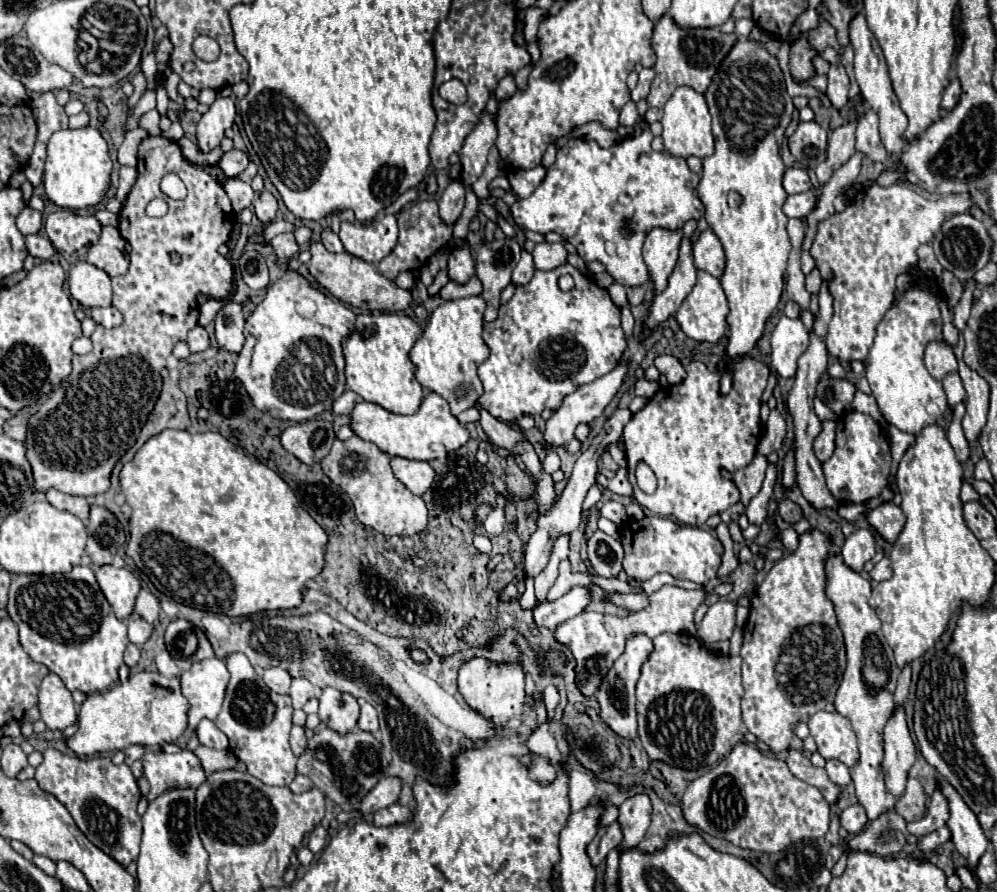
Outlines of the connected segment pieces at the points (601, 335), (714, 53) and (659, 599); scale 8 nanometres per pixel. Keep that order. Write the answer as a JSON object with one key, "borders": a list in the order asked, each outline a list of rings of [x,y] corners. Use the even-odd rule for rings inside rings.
{"borders":[[[[562,264],[548,272],[536,270],[528,286],[516,286],[510,302],[500,306],[498,318],[494,322],[484,322],[484,342],[490,348],[490,356],[478,366],[478,376],[484,384],[484,394],[480,396],[478,406],[486,408],[502,422],[520,418],[520,414],[534,416],[546,408],[558,410],[564,396],[614,370],[626,350],[626,336],[620,326],[620,308],[612,302],[606,288],[600,288],[570,264]],[[562,274],[570,274],[574,278],[574,288],[570,292],[564,292],[558,286],[558,278]]],[[[664,14],[654,28],[652,36],[652,48],[656,52],[656,78],[650,86],[650,94],[646,98],[648,112],[644,114],[646,122],[652,124],[662,118],[662,108],[672,96],[672,92],[678,86],[692,86],[696,92],[704,94],[708,84],[712,82],[712,76],[718,72],[720,64],[724,62],[724,56],[732,50],[732,44],[738,42],[738,34],[724,34],[720,28],[680,28],[668,14]]],[[[662,586],[658,592],[654,592],[650,598],[650,606],[644,612],[628,614],[628,616],[612,616],[612,614],[598,614],[598,612],[580,612],[578,616],[566,620],[560,624],[554,632],[554,638],[564,644],[574,660],[574,672],[576,672],[576,686],[582,692],[582,696],[594,696],[612,668],[612,664],[624,654],[624,644],[628,642],[628,636],[646,634],[650,638],[656,638],[658,634],[666,632],[688,632],[696,634],[694,626],[694,612],[696,608],[706,600],[710,590],[684,590],[678,586]]]]}

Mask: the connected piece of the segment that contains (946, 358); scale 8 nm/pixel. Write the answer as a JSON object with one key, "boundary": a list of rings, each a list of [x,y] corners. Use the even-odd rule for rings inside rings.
{"boundary":[[[928,342],[924,348],[924,364],[928,368],[928,372],[936,378],[942,380],[946,374],[954,372],[958,368],[956,356],[952,352],[952,346],[946,342]]]}

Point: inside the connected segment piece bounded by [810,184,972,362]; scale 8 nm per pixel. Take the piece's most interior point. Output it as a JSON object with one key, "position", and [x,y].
{"position":[864,248]}

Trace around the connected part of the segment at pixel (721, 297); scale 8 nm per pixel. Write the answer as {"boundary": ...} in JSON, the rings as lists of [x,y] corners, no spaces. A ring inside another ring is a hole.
{"boundary":[[[698,270],[694,290],[684,298],[676,320],[682,332],[700,342],[718,342],[726,332],[728,300],[726,294],[712,274]]]}

